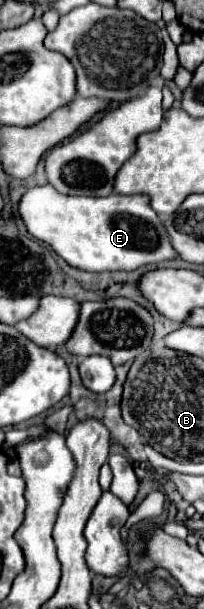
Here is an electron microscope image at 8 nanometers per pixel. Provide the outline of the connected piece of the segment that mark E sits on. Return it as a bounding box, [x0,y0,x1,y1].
[19,185,179,271]

